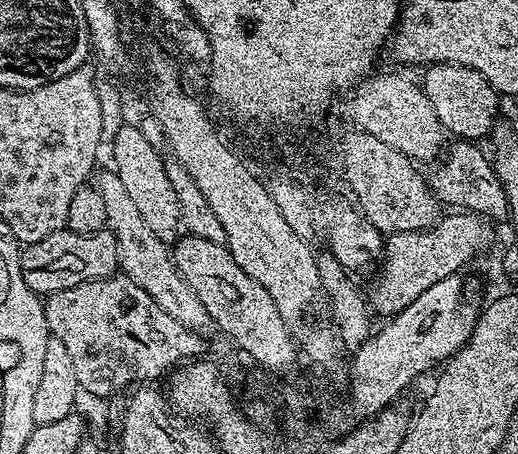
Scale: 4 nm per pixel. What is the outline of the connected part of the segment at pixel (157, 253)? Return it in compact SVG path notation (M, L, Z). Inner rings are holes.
M114 171L104 173L94 181L97 191L102 195L106 203L107 228L116 236L116 248L119 256L124 257L131 264L129 277L134 281L136 287L146 290L154 299L154 303L163 312L176 319L178 323L193 332L204 335L208 328L213 328L213 321L203 306L201 299L192 290L186 279L176 269L172 261L169 246L164 246L165 238L157 234L155 228L144 216L144 209L137 209L126 192L125 185Z

